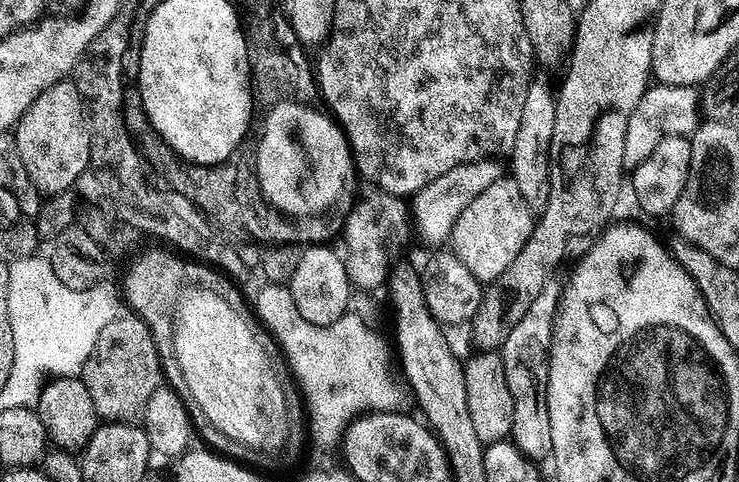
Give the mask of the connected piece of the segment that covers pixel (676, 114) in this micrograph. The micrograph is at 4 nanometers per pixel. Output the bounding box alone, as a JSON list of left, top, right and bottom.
[623,84,700,169]

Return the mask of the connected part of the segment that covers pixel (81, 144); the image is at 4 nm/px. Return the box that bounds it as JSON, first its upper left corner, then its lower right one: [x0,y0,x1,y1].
[14,78,90,196]

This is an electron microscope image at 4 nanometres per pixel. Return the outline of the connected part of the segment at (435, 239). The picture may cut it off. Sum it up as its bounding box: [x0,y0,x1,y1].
[414,158,506,244]

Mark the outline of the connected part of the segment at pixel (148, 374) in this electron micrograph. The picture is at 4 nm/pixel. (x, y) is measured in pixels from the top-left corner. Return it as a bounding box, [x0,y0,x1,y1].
[82,314,162,422]

